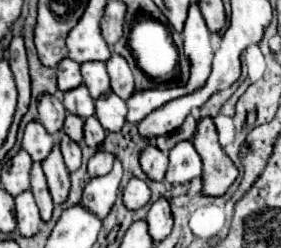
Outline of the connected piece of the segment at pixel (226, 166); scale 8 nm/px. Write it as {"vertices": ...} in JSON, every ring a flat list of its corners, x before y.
{"vertices":[[202,117,198,121,198,129,192,137,192,143,204,163,204,193,222,195,238,177,238,171,218,143,218,133,212,117]]}

